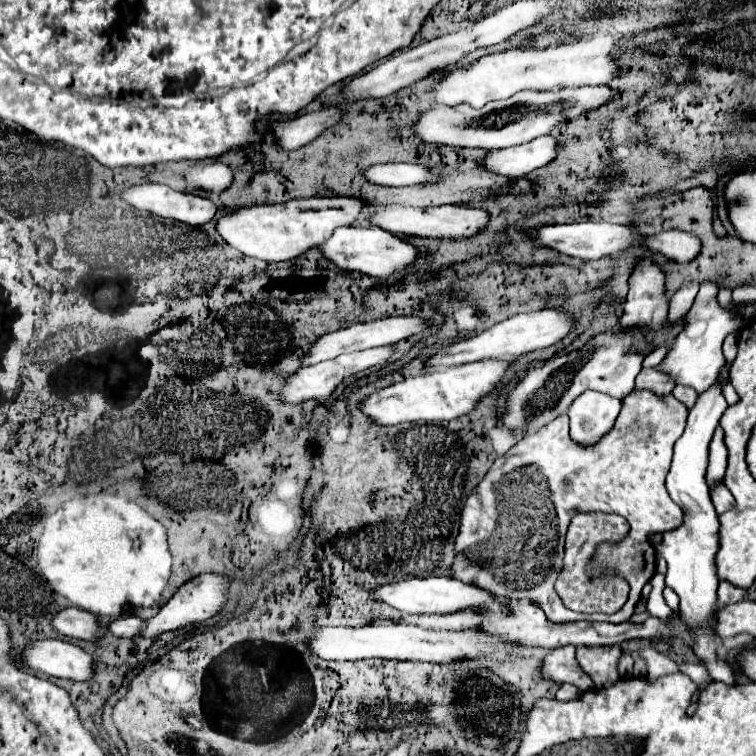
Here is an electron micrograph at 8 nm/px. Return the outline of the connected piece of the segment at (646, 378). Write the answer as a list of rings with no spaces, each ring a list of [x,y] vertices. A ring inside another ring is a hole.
[[[643,367],[635,379],[635,388],[638,390],[650,390],[656,392],[658,396],[666,396],[674,388],[674,380],[660,372],[657,367]]]

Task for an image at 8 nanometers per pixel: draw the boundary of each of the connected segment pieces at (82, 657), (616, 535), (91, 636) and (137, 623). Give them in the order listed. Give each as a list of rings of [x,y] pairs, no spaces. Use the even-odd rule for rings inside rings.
[[[40,640],[24,652],[24,664],[48,676],[88,682],[96,674],[96,664],[88,652],[66,640]]]
[[[578,514],[574,516],[568,534],[566,534],[566,554],[564,554],[564,568],[556,580],[556,592],[562,598],[564,606],[576,612],[604,612],[614,614],[620,610],[626,600],[630,588],[624,578],[606,576],[592,578],[588,574],[590,560],[596,552],[596,547],[602,542],[618,542],[629,532],[630,526],[625,518],[616,514]]]
[[[66,608],[58,612],[52,618],[52,626],[64,636],[70,636],[76,640],[96,640],[102,634],[98,616],[86,614],[86,610],[78,610],[78,608]]]
[[[136,616],[118,618],[108,624],[108,632],[112,632],[114,636],[120,636],[120,638],[136,638],[142,634],[144,624],[146,624],[146,620],[136,618]]]

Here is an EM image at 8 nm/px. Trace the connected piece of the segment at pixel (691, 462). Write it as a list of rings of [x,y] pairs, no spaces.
[[[722,384],[712,386],[710,390],[702,392],[694,410],[688,414],[688,424],[684,434],[674,446],[674,460],[670,474],[666,478],[666,488],[670,498],[682,506],[684,510],[684,522],[680,528],[670,530],[664,534],[664,542],[656,546],[658,558],[664,558],[668,562],[666,572],[666,586],[670,586],[680,596],[680,612],[684,624],[690,628],[688,640],[694,650],[694,654],[704,662],[704,666],[710,672],[712,680],[734,684],[734,670],[732,666],[720,658],[718,654],[718,638],[714,634],[714,618],[718,612],[716,604],[716,588],[718,588],[718,574],[714,566],[714,556],[718,552],[718,514],[712,506],[708,484],[706,484],[706,468],[708,468],[708,446],[714,436],[714,430],[720,424],[722,414],[726,412],[728,404],[722,396]]]

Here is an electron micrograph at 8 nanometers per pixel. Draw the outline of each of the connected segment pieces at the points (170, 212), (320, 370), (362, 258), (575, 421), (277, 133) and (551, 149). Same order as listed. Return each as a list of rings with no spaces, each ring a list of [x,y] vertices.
[[[162,184],[132,186],[122,192],[122,198],[138,210],[146,210],[162,218],[174,218],[190,226],[202,226],[218,212],[218,206],[210,198],[178,192]]]
[[[378,346],[378,348],[368,348],[368,350],[362,350],[362,352],[354,352],[354,354],[342,354],[334,360],[326,360],[326,362],[320,362],[320,364],[314,364],[314,366],[306,366],[306,368],[298,370],[296,376],[286,378],[286,386],[282,390],[282,400],[294,404],[294,402],[302,402],[302,400],[308,400],[308,398],[326,398],[346,378],[356,376],[358,372],[364,372],[372,366],[380,366],[380,368],[386,366],[394,352],[396,352],[396,346]]]
[[[336,228],[330,240],[320,246],[320,252],[342,270],[358,270],[368,276],[392,276],[416,262],[420,250],[408,240],[382,228]]]
[[[588,390],[580,394],[570,406],[570,436],[582,446],[592,446],[602,440],[612,428],[622,410],[622,402],[602,394]]]
[[[330,104],[316,112],[298,116],[290,122],[274,124],[274,138],[284,150],[296,150],[312,140],[316,140],[324,130],[336,126],[342,118],[342,106]]]
[[[540,136],[528,144],[520,144],[514,148],[492,150],[482,166],[500,176],[528,176],[532,170],[550,164],[558,154],[558,140],[552,136]]]

